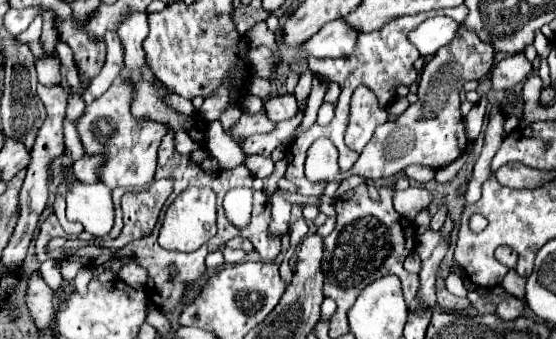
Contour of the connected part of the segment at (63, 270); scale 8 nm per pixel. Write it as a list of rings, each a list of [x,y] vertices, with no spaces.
[[[64,260],[60,262],[60,274],[64,280],[72,281],[76,277],[78,271],[83,268],[80,262]]]

